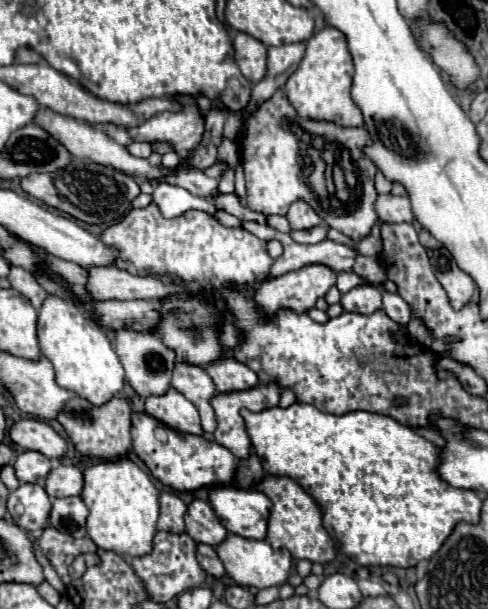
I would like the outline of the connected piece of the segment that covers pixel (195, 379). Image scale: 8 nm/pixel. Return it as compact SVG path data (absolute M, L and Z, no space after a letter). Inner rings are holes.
M176 363L172 375L172 387L178 389L198 409L202 419L202 429L212 433L216 429L216 417L210 405L210 397L216 395L216 387L210 375L198 365Z

